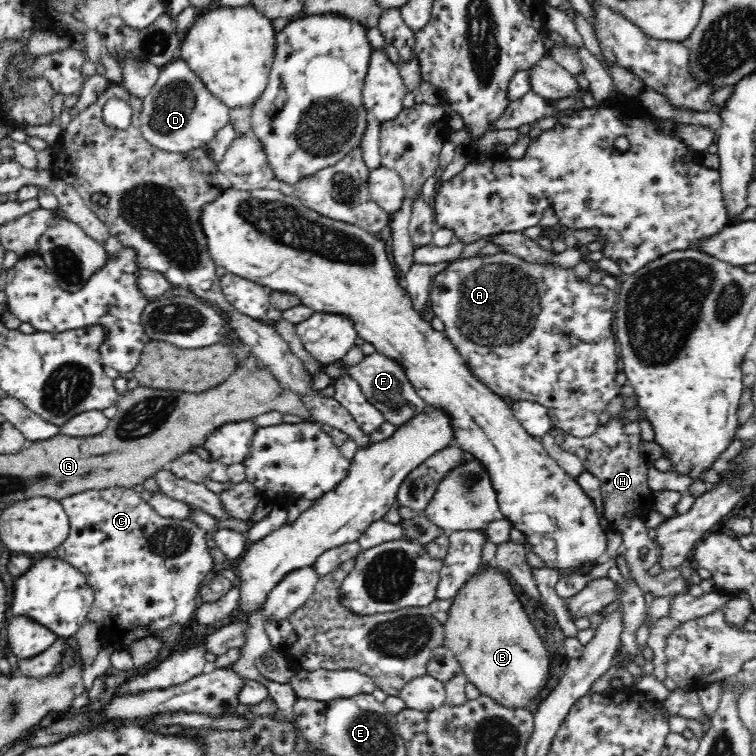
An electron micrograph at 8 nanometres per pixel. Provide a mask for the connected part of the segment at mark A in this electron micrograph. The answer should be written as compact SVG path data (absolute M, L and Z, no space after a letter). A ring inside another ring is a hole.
M502 251L497 254L475 255L467 259L456 259L449 262L442 272L434 276L429 300L435 316L444 323L445 336L456 347L456 351L462 356L474 377L484 386L489 387L494 394L499 397L505 396L513 401L528 400L542 404L548 408L553 427L576 438L586 438L597 432L601 426L600 414L606 410L609 402L620 393L620 387L616 383L616 376L619 374L618 354L616 354L617 338L612 332L612 322L615 320L614 307L617 301L615 290L609 290L601 283L590 284L586 280L576 279L572 268L560 268L553 264L534 264Z

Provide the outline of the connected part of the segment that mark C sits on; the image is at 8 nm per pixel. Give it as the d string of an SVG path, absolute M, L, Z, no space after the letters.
M115 486L102 490L86 490L80 494L73 494L59 500L62 507L70 519L70 534L68 538L50 556L60 558L74 565L75 568L86 578L87 584L94 591L94 602L90 608L90 612L85 622L94 622L98 624L101 630L101 640L106 640L115 647L115 650L125 649L127 646L132 646L136 641L146 637L156 637L159 639L159 634L162 631L167 631L170 625L192 625L196 609L199 607L198 602L199 590L201 586L215 576L214 558L210 554L210 548L206 543L209 534L190 519L178 520L175 518L164 518L158 515L150 506L150 503L144 501L132 488L124 488L123 486Z

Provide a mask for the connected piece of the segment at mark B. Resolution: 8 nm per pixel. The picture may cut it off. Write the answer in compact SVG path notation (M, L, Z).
M481 568L478 574L472 575L470 580L464 583L464 586L458 590L454 595L452 606L448 611L448 618L443 624L445 628L445 638L444 645L446 645L452 652L454 656L458 659L460 667L462 667L463 673L466 675L466 679L472 682L472 684L478 687L478 691L487 697L494 699L497 703L508 708L522 708L525 707L532 698L538 697L538 693L542 690L549 679L549 668L550 668L550 658L548 657L548 650L544 647L544 642L540 638L540 634L536 632L539 629L538 623L530 618L530 615L526 613L525 606L522 602L518 600L518 595L514 593L512 583L510 583L509 576L506 572L502 572L497 568L492 570L492 568Z

